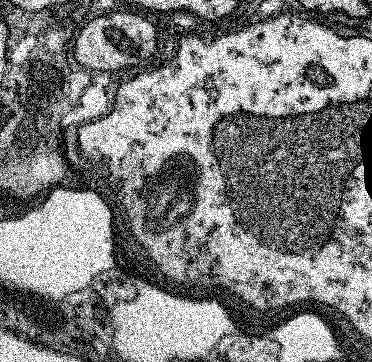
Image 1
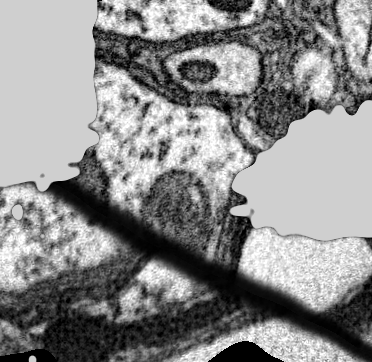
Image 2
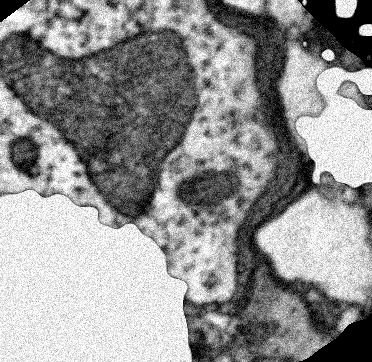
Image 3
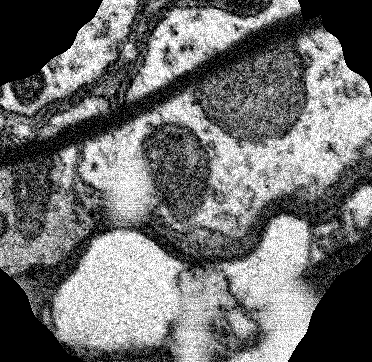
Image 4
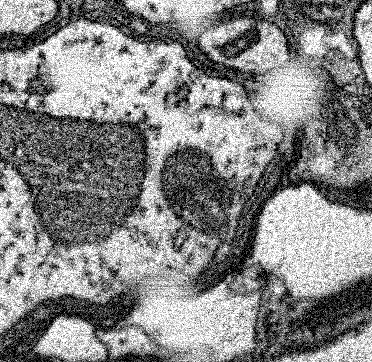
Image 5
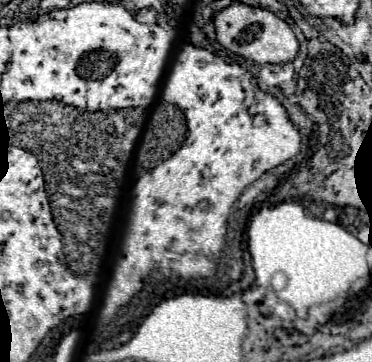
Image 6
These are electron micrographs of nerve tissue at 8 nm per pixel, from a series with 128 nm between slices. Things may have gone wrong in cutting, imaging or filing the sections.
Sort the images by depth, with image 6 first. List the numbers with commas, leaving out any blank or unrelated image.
6, 3, 1, 5, 4, 2

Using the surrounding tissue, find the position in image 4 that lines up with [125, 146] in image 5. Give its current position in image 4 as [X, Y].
[202, 91]

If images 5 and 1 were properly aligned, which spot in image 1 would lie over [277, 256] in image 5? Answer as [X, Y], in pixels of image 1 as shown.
[94, 256]

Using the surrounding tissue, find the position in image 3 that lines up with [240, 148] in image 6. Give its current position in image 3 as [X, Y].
[209, 259]

